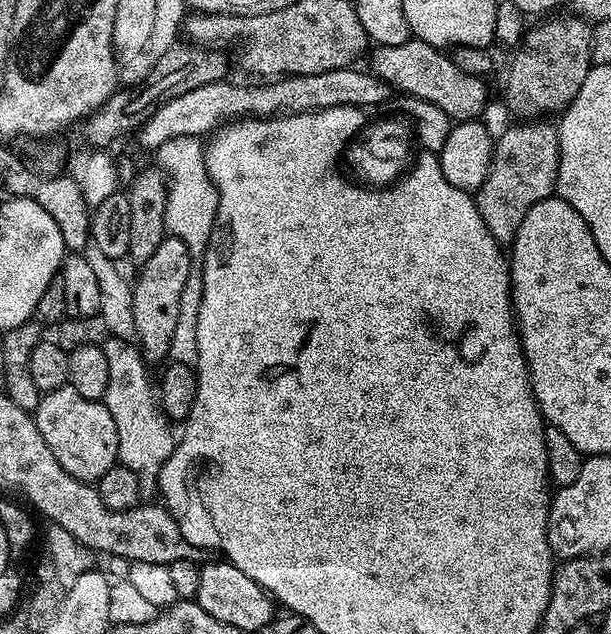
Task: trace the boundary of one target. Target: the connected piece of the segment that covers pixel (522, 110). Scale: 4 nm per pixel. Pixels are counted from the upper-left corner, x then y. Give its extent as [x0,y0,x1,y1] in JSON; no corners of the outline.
[505,17,594,121]

